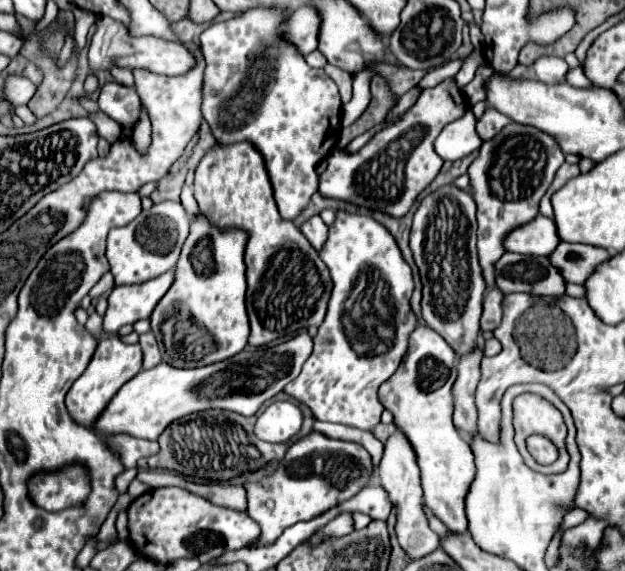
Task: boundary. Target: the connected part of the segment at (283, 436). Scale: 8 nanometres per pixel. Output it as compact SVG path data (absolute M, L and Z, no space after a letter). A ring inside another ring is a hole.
M284 400L284 402L272 402L258 418L256 422L256 436L266 442L288 442L292 436L300 432L302 426L302 410Z

